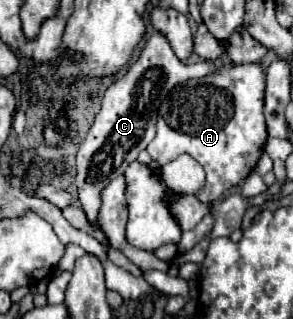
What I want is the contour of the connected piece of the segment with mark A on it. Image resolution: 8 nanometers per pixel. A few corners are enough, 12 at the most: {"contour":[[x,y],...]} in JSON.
{"contour":[[219,65],[171,89],[147,145],[191,155],[209,205],[267,141],[263,69]]}

